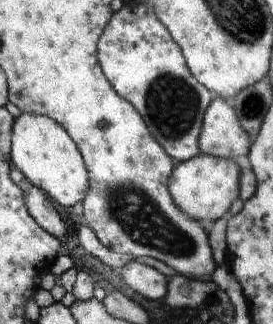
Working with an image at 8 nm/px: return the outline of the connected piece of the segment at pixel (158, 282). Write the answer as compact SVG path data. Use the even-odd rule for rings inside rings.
M132 261L123 267L122 277L127 286L148 300L163 300L167 295L169 280L156 269Z

